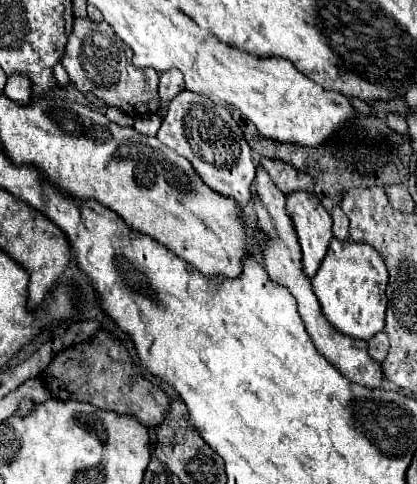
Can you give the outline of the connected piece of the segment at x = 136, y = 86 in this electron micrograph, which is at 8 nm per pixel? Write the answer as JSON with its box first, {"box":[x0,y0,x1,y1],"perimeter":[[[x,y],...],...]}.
{"box":[60,18,160,118],"perimeter":[[[76,18],[60,64],[66,68],[72,84],[80,92],[92,92],[94,96],[104,100],[106,106],[116,106],[132,118],[156,114],[160,110],[158,72],[154,68],[136,68],[132,64],[130,48],[116,36],[108,22]]]}

